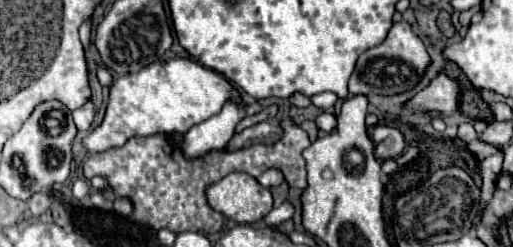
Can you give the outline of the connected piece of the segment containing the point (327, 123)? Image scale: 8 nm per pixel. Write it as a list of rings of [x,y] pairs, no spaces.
[[[322,113],[322,115],[316,119],[316,125],[318,125],[318,129],[330,133],[330,131],[336,127],[336,117],[334,117],[332,113]]]

